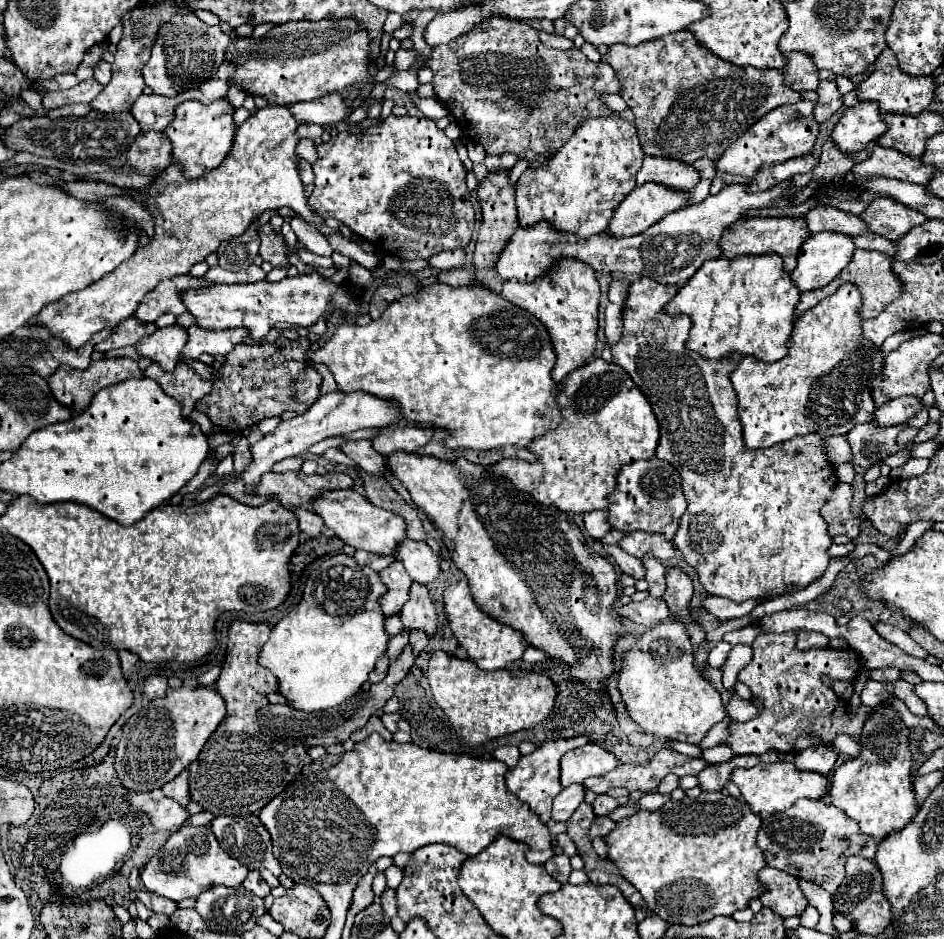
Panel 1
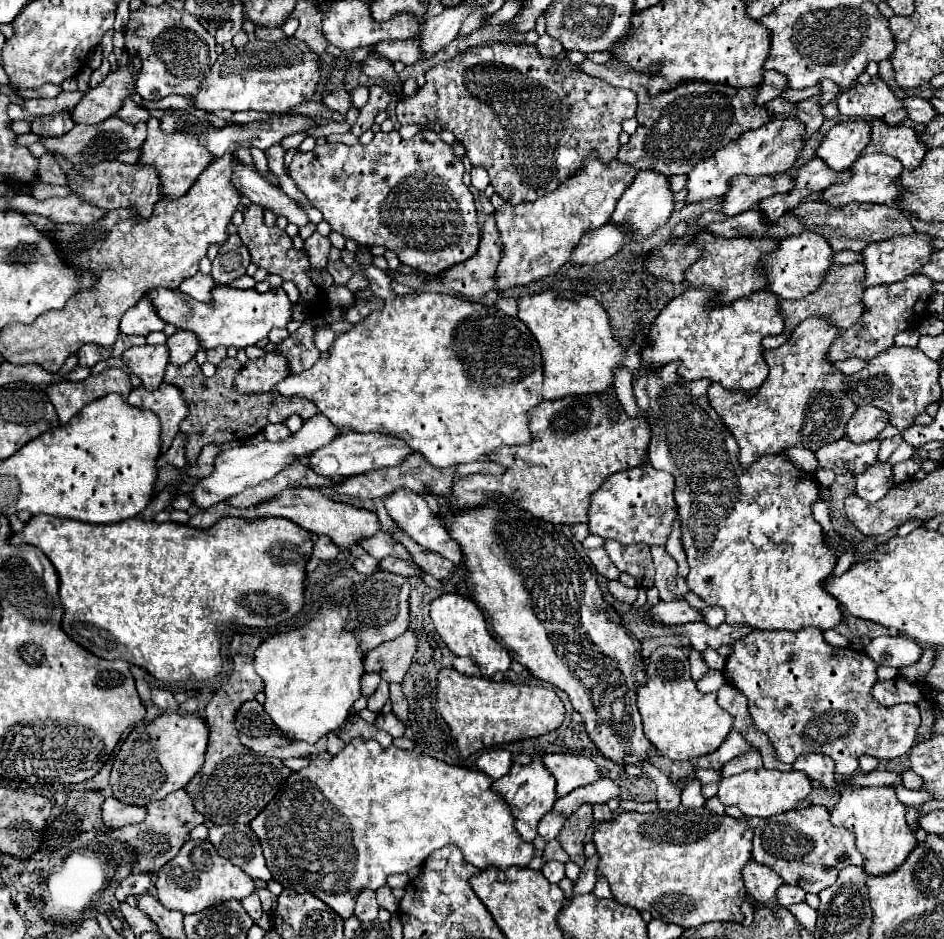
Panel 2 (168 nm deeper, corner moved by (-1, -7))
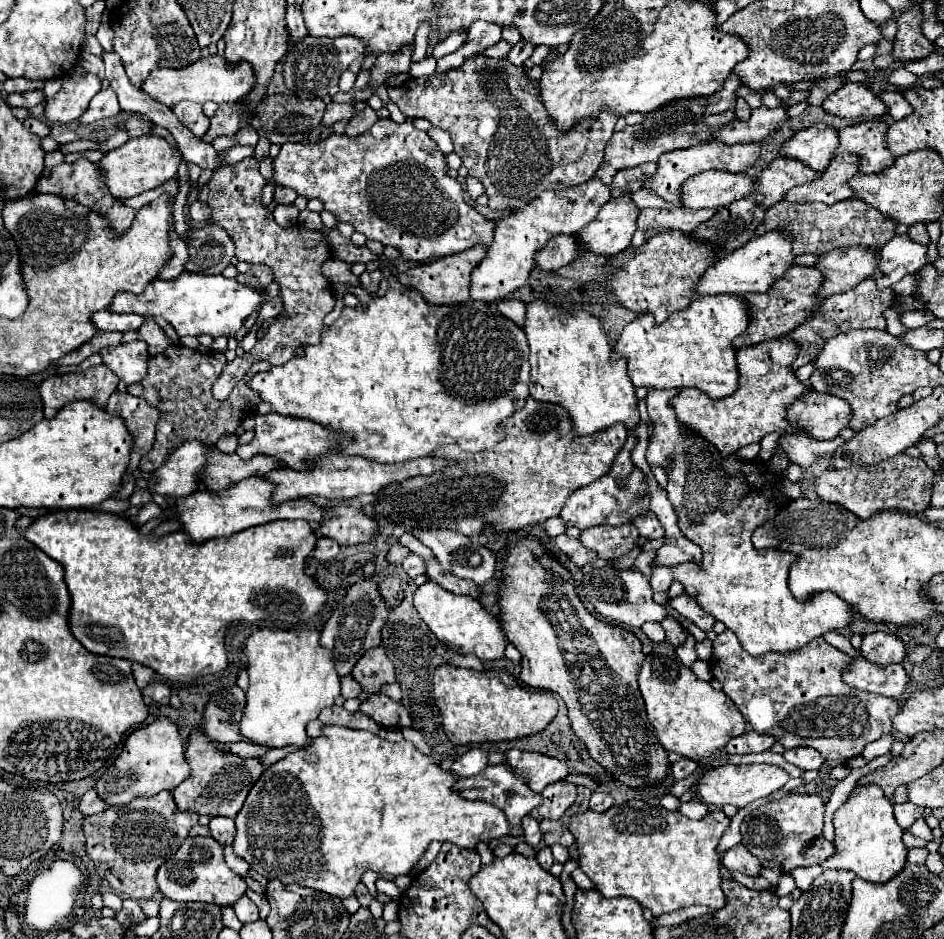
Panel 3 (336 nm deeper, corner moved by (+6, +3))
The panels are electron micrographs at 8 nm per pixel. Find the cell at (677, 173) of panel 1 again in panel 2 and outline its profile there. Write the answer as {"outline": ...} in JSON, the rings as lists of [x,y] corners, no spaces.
{"outline":[[[645,169],[645,171],[637,173],[637,177],[629,185],[629,189],[625,189],[625,193],[621,195],[621,201],[617,201],[613,221],[629,227],[633,237],[639,237],[639,235],[647,237],[657,227],[667,223],[667,219],[673,213],[673,205],[675,205],[675,193],[671,191],[669,177],[663,175],[663,173],[653,173],[651,169]]]}

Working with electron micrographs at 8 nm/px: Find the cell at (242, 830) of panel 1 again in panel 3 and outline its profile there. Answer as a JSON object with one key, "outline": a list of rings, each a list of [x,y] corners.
{"outline":[[[212,817],[208,827],[210,827],[210,835],[220,845],[232,845],[232,841],[234,841],[234,819],[230,819],[230,817]]]}

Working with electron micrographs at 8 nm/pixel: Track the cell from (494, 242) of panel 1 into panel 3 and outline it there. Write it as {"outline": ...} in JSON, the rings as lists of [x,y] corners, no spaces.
{"outline":[[[472,247],[462,253],[446,255],[430,263],[422,263],[416,267],[410,267],[408,271],[398,275],[398,281],[406,287],[412,287],[420,291],[420,295],[426,299],[430,305],[454,305],[454,303],[464,303],[470,299],[470,273],[472,269],[484,259],[486,247]]]}

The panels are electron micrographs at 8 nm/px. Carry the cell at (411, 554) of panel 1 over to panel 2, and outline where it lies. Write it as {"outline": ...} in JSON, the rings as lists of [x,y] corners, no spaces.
{"outline":[[[379,531],[377,535],[373,535],[373,537],[369,537],[369,539],[363,539],[361,541],[361,547],[369,553],[369,555],[373,555],[375,559],[385,559],[385,557],[395,557],[395,559],[403,559],[403,561],[413,561],[413,557],[411,557],[411,553],[407,553],[407,549],[399,543],[399,541],[395,541],[389,533],[385,533],[385,531]]]}

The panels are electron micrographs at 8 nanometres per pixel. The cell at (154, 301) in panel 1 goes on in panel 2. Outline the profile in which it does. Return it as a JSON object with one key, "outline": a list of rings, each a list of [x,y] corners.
{"outline":[[[143,297],[121,319],[121,333],[125,335],[149,335],[151,331],[161,331],[163,327],[165,321],[157,317],[157,309],[153,309],[153,301],[149,301],[149,297]]]}

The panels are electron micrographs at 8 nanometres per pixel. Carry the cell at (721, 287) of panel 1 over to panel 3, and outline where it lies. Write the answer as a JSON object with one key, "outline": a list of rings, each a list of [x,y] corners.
{"outline":[[[708,295],[698,297],[690,307],[670,315],[664,323],[656,325],[652,315],[642,315],[630,325],[624,327],[616,347],[612,351],[612,359],[626,359],[628,363],[628,377],[632,379],[634,387],[646,389],[686,389],[694,387],[700,389],[710,399],[722,399],[732,395],[738,389],[738,365],[736,365],[736,351],[732,349],[732,339],[738,337],[748,323],[748,309],[740,297],[734,295]]]}

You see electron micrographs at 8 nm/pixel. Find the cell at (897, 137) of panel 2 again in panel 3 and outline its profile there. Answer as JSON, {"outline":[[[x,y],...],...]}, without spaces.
{"outline":[[[862,121],[858,125],[844,127],[838,131],[840,145],[834,155],[856,155],[860,159],[858,175],[880,173],[894,163],[894,155],[890,155],[886,147],[886,131],[888,125],[882,121]]]}

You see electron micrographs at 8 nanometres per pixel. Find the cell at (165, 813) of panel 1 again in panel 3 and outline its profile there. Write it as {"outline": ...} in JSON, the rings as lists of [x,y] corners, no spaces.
{"outline":[[[94,789],[86,791],[86,793],[80,797],[80,801],[78,801],[78,809],[80,809],[82,815],[100,813],[100,811],[104,811],[106,807],[108,807],[108,805],[102,803],[102,799],[98,799],[98,793],[96,793]]]}

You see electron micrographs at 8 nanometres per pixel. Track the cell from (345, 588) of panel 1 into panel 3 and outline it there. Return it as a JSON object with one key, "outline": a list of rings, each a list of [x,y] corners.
{"outline":[[[258,629],[246,641],[250,685],[240,721],[240,735],[268,749],[296,745],[306,747],[308,721],[324,707],[332,707],[340,695],[340,679],[334,671],[332,653],[320,645],[318,631]]]}

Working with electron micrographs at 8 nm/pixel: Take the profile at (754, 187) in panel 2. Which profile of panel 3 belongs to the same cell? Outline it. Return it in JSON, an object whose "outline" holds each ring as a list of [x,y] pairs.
{"outline":[[[704,171],[696,177],[690,177],[682,185],[680,203],[688,209],[720,209],[724,205],[730,205],[734,199],[742,199],[748,195],[754,187],[754,179],[746,177],[742,173],[728,173],[728,171]]]}

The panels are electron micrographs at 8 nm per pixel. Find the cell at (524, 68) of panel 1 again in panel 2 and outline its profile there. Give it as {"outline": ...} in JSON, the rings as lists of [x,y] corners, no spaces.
{"outline":[[[489,41],[431,67],[427,71],[427,83],[419,87],[415,95],[407,97],[401,109],[403,117],[397,117],[401,125],[427,125],[437,121],[443,129],[453,131],[457,141],[463,143],[471,163],[487,169],[497,195],[505,201],[521,203],[551,193],[559,183],[571,177],[595,149],[601,161],[611,161],[619,151],[621,121],[635,117],[637,97],[629,89],[619,89],[599,77],[581,73],[579,65],[537,55],[531,43]]]}

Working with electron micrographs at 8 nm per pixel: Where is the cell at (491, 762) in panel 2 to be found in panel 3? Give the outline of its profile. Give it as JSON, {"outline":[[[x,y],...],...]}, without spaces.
{"outline":[[[472,749],[468,751],[466,755],[462,755],[460,759],[456,759],[450,767],[450,773],[456,777],[456,779],[464,779],[464,777],[470,777],[474,773],[480,773],[484,767],[488,765],[486,761],[486,753],[482,749]]]}

